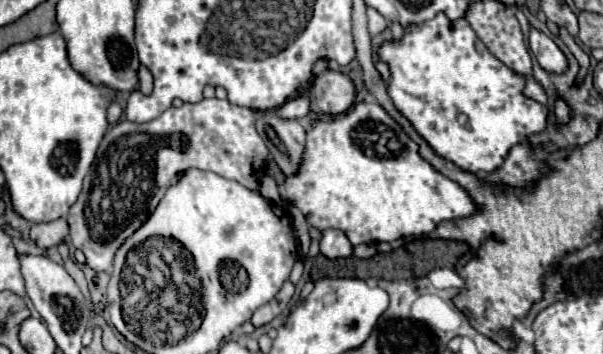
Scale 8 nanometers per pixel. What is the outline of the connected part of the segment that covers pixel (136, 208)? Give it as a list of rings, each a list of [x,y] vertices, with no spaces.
[[[204,98],[198,104],[184,102],[180,108],[168,108],[152,122],[134,124],[122,120],[112,126],[104,134],[96,160],[84,178],[84,190],[66,218],[70,242],[84,252],[86,264],[94,272],[110,272],[116,250],[154,212],[166,190],[178,180],[178,172],[186,168],[210,170],[258,190],[268,148],[260,140],[254,122],[250,108],[232,106],[228,100]]]

